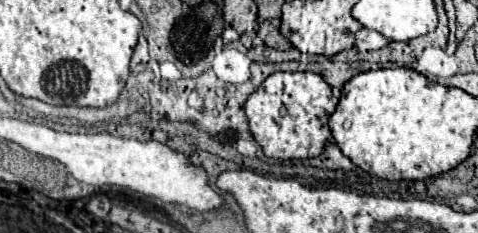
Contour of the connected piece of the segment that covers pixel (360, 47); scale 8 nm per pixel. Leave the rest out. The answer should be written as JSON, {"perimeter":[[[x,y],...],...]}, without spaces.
{"perimeter":[[[365,27],[359,29],[355,37],[357,37],[357,39],[355,39],[355,47],[357,47],[357,51],[361,51],[361,53],[373,51],[373,49],[381,49],[381,47],[387,47],[387,45],[389,45],[389,41],[387,41],[383,35],[379,35],[377,31],[365,29]]]}

